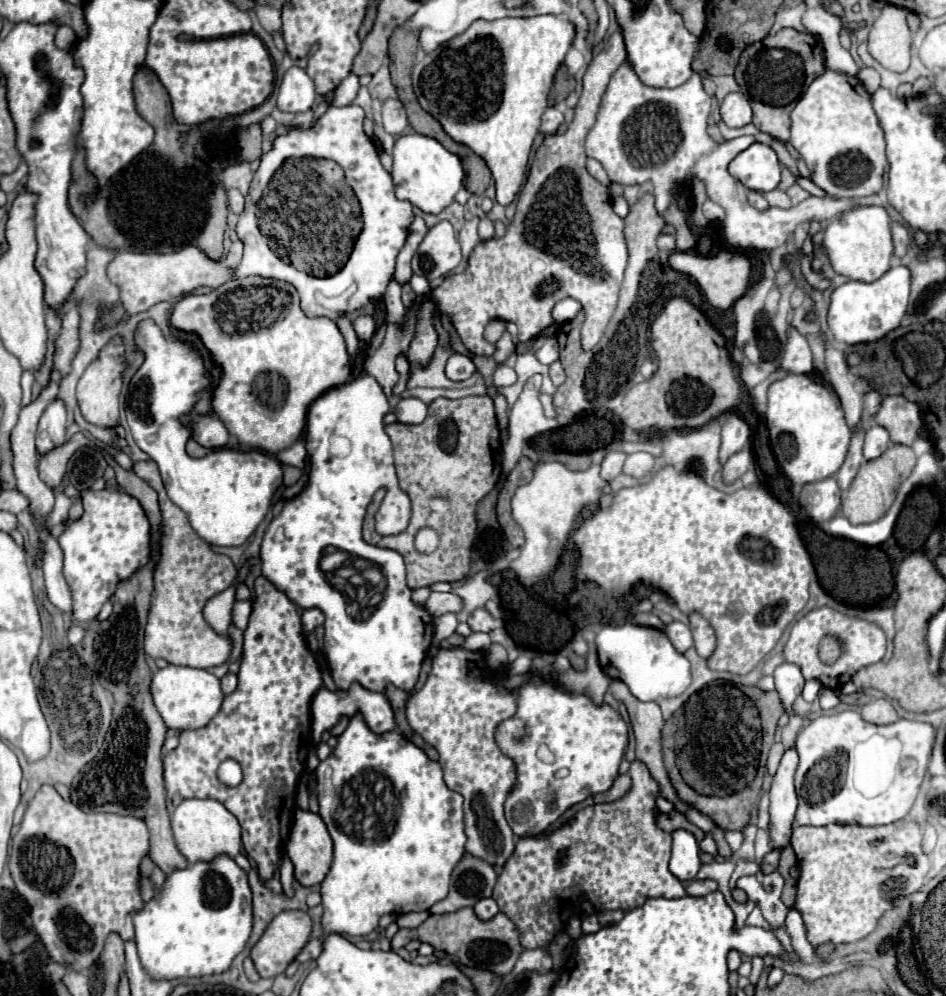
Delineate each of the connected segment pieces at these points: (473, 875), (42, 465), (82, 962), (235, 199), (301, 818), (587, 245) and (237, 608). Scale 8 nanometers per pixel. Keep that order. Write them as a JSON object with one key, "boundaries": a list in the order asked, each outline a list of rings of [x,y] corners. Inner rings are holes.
{"boundaries":[[[[464,854],[464,858],[456,864],[452,872],[448,896],[436,902],[430,908],[430,914],[446,914],[456,912],[464,906],[474,906],[478,900],[492,896],[494,882],[496,872],[488,862],[472,854]]],[[[78,432],[74,434],[66,444],[46,452],[40,456],[38,460],[38,472],[40,472],[40,478],[48,484],[48,486],[58,486],[64,472],[66,472],[66,462],[70,460],[70,456],[80,448],[80,446],[86,446],[90,444],[90,440]]],[[[42,786],[30,800],[18,834],[12,838],[8,866],[16,890],[30,904],[32,926],[50,958],[80,972],[94,966],[106,938],[116,932],[124,942],[134,940],[132,914],[144,908],[140,896],[140,862],[150,852],[150,832],[140,818],[116,814],[86,814],[60,798],[52,786]]],[[[232,188],[232,190],[228,190],[228,198],[230,198],[230,210],[234,214],[240,214],[244,208],[244,196],[236,188]]],[[[296,810],[294,824],[292,824],[290,836],[286,840],[286,854],[292,860],[294,876],[302,886],[310,888],[310,886],[320,884],[326,878],[330,864],[332,864],[332,838],[318,814]]],[[[614,32],[610,36],[610,40],[606,42],[606,46],[602,48],[602,52],[598,52],[592,58],[592,62],[584,74],[582,96],[576,104],[576,116],[568,124],[568,130],[564,134],[546,136],[546,140],[538,148],[538,154],[532,162],[528,180],[518,194],[516,214],[514,214],[510,228],[506,230],[506,236],[480,242],[468,258],[466,272],[458,274],[458,276],[446,276],[444,282],[432,292],[432,298],[436,300],[440,314],[450,318],[450,324],[454,326],[454,330],[458,332],[460,340],[464,342],[464,346],[468,348],[470,354],[494,356],[494,350],[496,350],[494,344],[490,344],[482,338],[484,326],[492,318],[516,322],[520,342],[528,342],[528,340],[536,338],[546,326],[552,324],[552,316],[550,316],[552,306],[564,298],[578,300],[584,306],[584,310],[588,312],[588,320],[584,322],[582,334],[580,334],[582,350],[584,352],[592,350],[598,344],[598,340],[602,338],[602,334],[610,322],[610,316],[616,308],[616,302],[618,302],[618,290],[622,284],[622,274],[626,268],[628,252],[626,252],[626,244],[624,244],[624,236],[622,236],[624,220],[614,214],[608,188],[602,186],[600,182],[596,182],[586,170],[584,142],[596,122],[600,98],[608,86],[608,80],[616,72],[616,68],[620,68],[624,64],[624,60],[626,60],[624,40],[622,40],[620,32]],[[548,278],[550,278],[550,286],[540,286]]],[[[252,600],[236,602],[236,604],[234,604],[234,610],[232,610],[232,624],[234,624],[236,628],[244,630],[244,628],[246,628],[246,624],[248,624],[250,610],[252,610]]]]}

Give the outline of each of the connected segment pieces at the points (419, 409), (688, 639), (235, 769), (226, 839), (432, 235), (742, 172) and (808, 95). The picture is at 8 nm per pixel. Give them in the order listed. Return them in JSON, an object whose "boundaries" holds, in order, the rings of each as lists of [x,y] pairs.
{"boundaries":[[[[402,398],[394,410],[398,422],[402,424],[420,424],[426,418],[428,406],[418,398]]],[[[672,622],[672,624],[668,624],[666,628],[664,628],[664,632],[666,632],[666,636],[672,640],[672,644],[674,644],[674,648],[678,650],[678,652],[686,652],[694,642],[692,642],[692,632],[690,632],[690,628],[686,626],[686,624],[682,624],[682,622]]],[[[224,760],[218,768],[218,778],[226,786],[238,786],[242,782],[242,770],[240,764],[234,760]]],[[[184,800],[172,814],[172,832],[176,838],[178,850],[186,856],[190,864],[194,862],[212,862],[214,858],[228,854],[234,858],[240,854],[240,824],[234,814],[230,814],[218,800]]],[[[448,220],[438,222],[428,230],[422,244],[412,258],[412,270],[428,280],[446,276],[462,262],[460,244],[456,240],[454,228]]],[[[754,142],[742,150],[728,166],[730,174],[736,176],[746,188],[756,192],[770,192],[780,184],[782,166],[776,152],[762,142]]],[[[826,68],[820,76],[812,80],[812,84],[804,90],[804,94],[798,98],[794,110],[792,110],[792,136],[790,144],[794,150],[800,154],[800,158],[808,164],[812,176],[810,180],[820,186],[826,194],[838,196],[838,198],[860,198],[860,196],[870,196],[876,194],[882,188],[882,172],[886,168],[886,142],[884,134],[878,126],[876,114],[870,104],[870,94],[862,86],[862,82],[852,76],[834,72]]]]}

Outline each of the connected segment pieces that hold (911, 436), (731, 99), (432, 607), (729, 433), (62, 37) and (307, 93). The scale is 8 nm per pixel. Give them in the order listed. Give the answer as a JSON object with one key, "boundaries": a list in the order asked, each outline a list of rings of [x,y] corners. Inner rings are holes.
{"boundaries":[[[[902,396],[884,398],[874,414],[874,422],[888,430],[892,442],[904,446],[912,446],[922,428],[920,408]]],[[[740,92],[728,94],[724,102],[720,104],[720,114],[726,126],[730,128],[742,128],[752,122],[752,108],[748,104],[748,98]]],[[[432,592],[428,602],[424,604],[424,608],[436,618],[442,614],[448,614],[448,612],[458,614],[462,610],[462,606],[464,606],[464,600],[454,592]]],[[[726,414],[724,426],[722,426],[722,444],[720,444],[720,464],[724,464],[732,454],[740,452],[748,444],[750,428],[742,418],[736,418],[736,414]]],[[[60,26],[58,28],[58,32],[56,32],[56,46],[58,48],[68,50],[68,48],[72,48],[74,40],[76,40],[76,34],[74,34],[74,30],[70,26]]],[[[294,66],[286,72],[278,90],[278,108],[284,112],[304,112],[312,108],[316,88],[306,70]]]]}

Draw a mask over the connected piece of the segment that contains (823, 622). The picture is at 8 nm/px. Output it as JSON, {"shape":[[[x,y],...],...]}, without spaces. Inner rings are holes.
{"shape":[[[822,606],[822,608],[810,610],[806,616],[802,616],[792,626],[790,638],[788,638],[786,648],[784,648],[786,662],[792,662],[792,664],[800,666],[806,680],[816,678],[826,688],[840,688],[860,668],[868,666],[868,664],[874,664],[874,662],[880,662],[884,658],[884,654],[886,654],[886,636],[884,636],[884,630],[878,624],[868,622],[868,620],[862,620],[862,618],[846,616],[846,614],[842,614],[842,612],[838,612],[838,610],[830,608],[830,606]],[[826,634],[832,634],[832,636],[836,636],[836,638],[842,640],[842,656],[832,666],[822,664],[820,658],[818,658],[818,644],[820,644],[820,640]]]}

